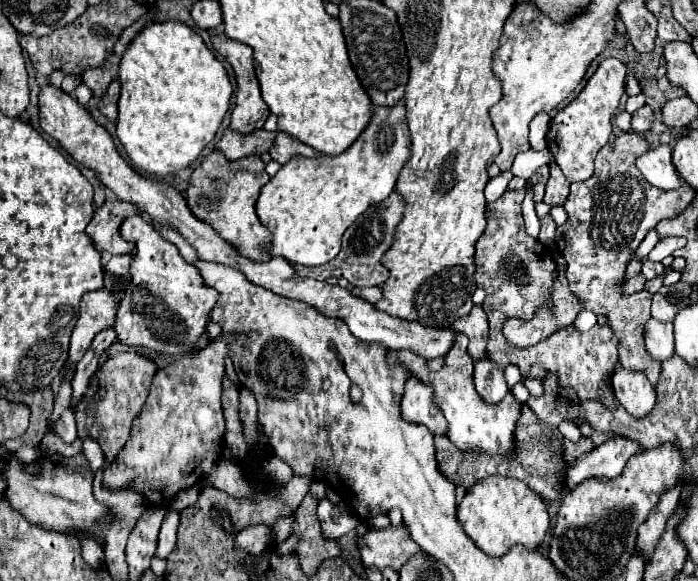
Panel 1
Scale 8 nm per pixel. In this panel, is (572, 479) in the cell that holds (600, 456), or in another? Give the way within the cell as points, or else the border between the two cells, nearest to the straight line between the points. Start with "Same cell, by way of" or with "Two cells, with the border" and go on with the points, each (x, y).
Same cell, by way of (584, 463)

